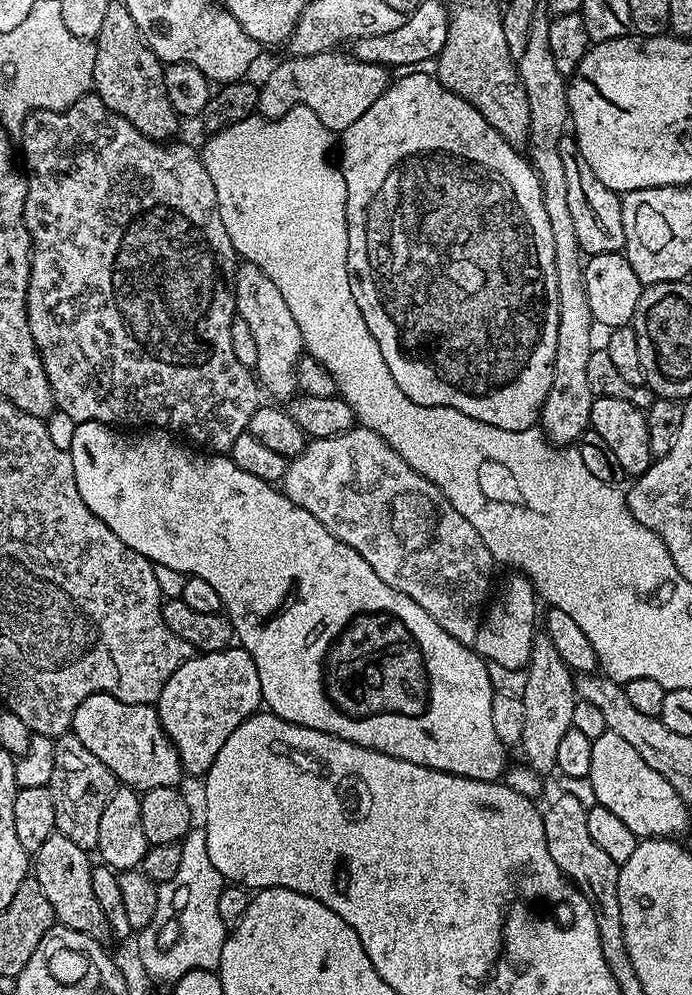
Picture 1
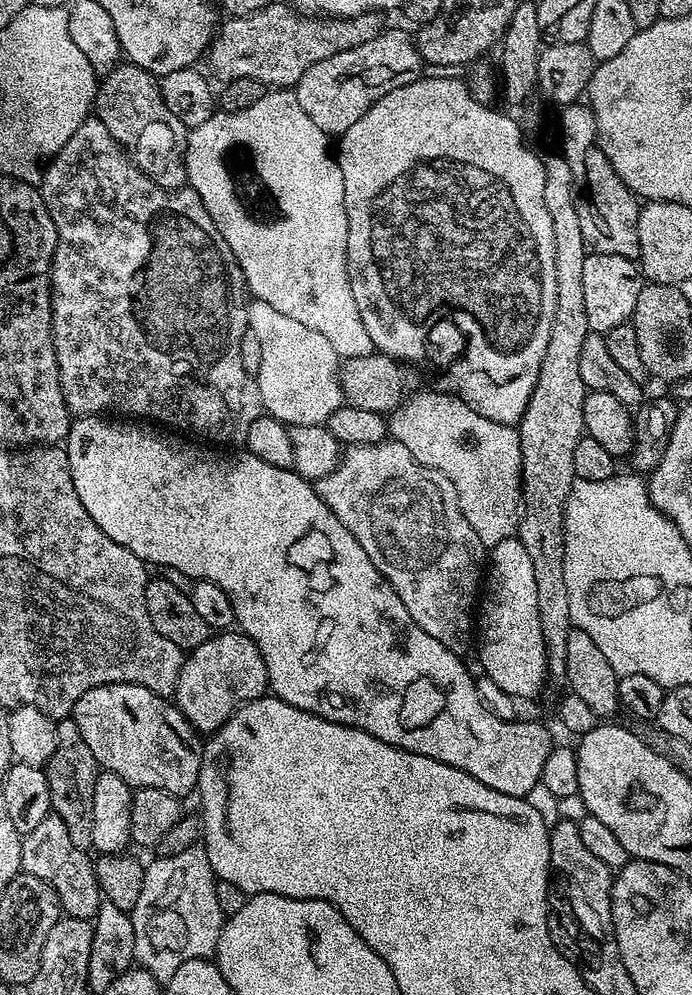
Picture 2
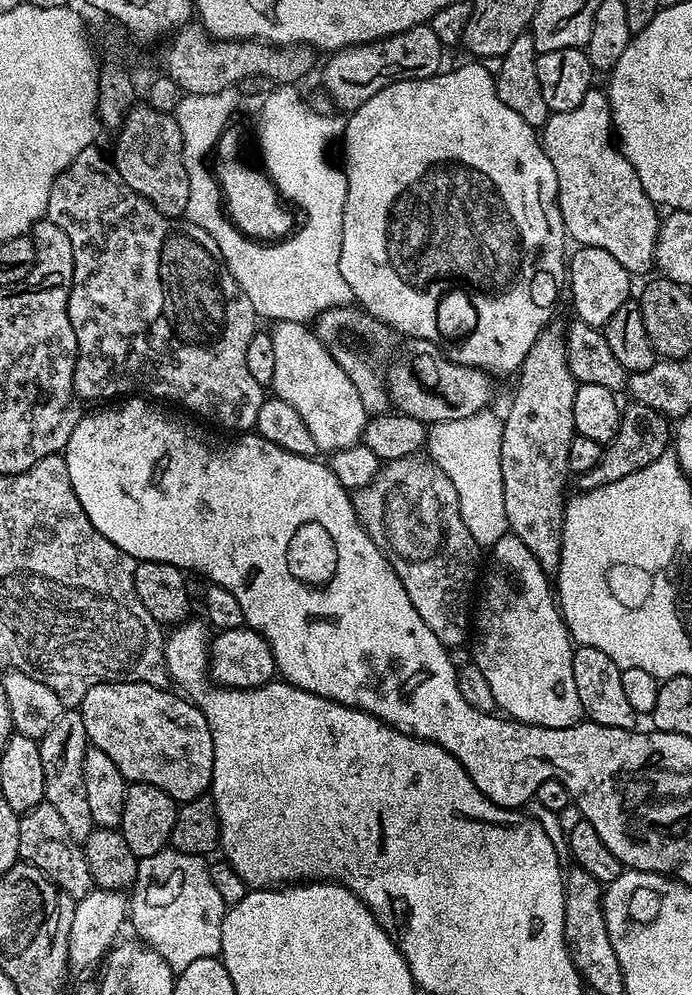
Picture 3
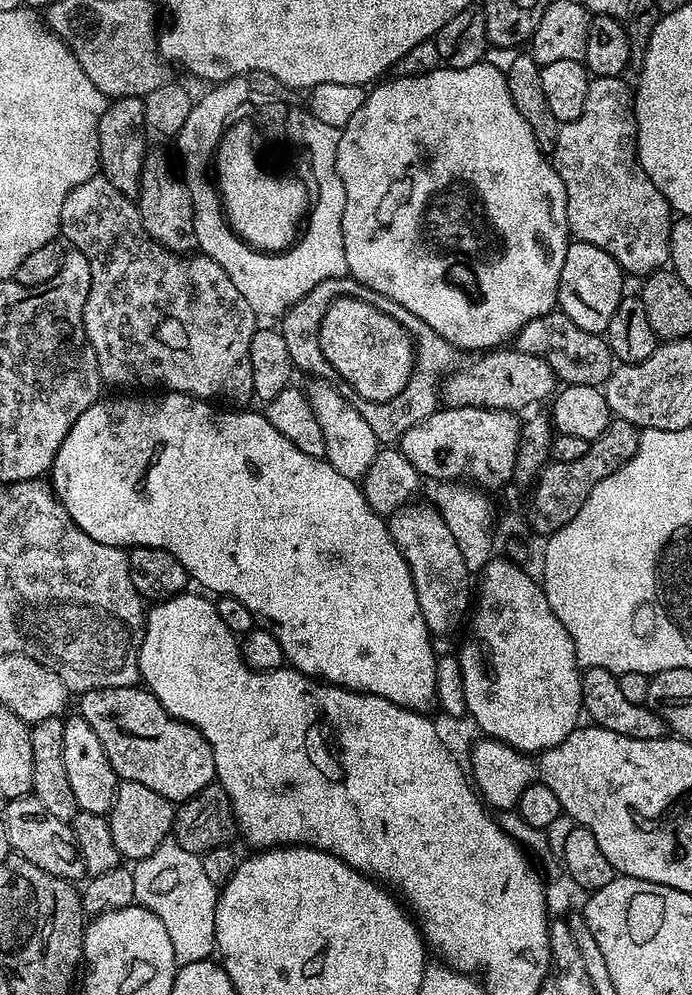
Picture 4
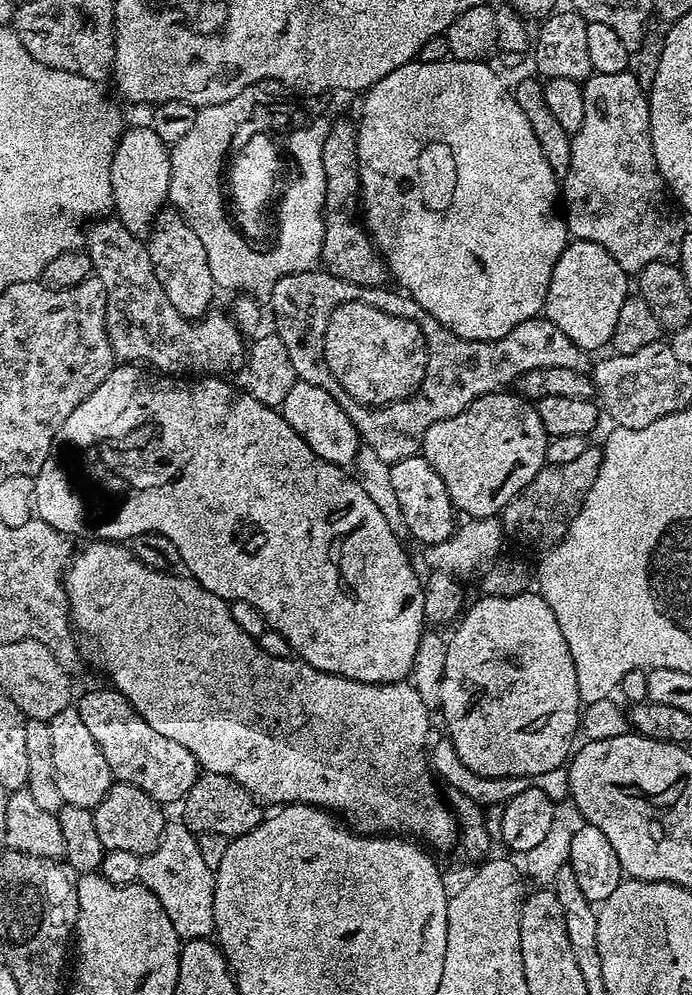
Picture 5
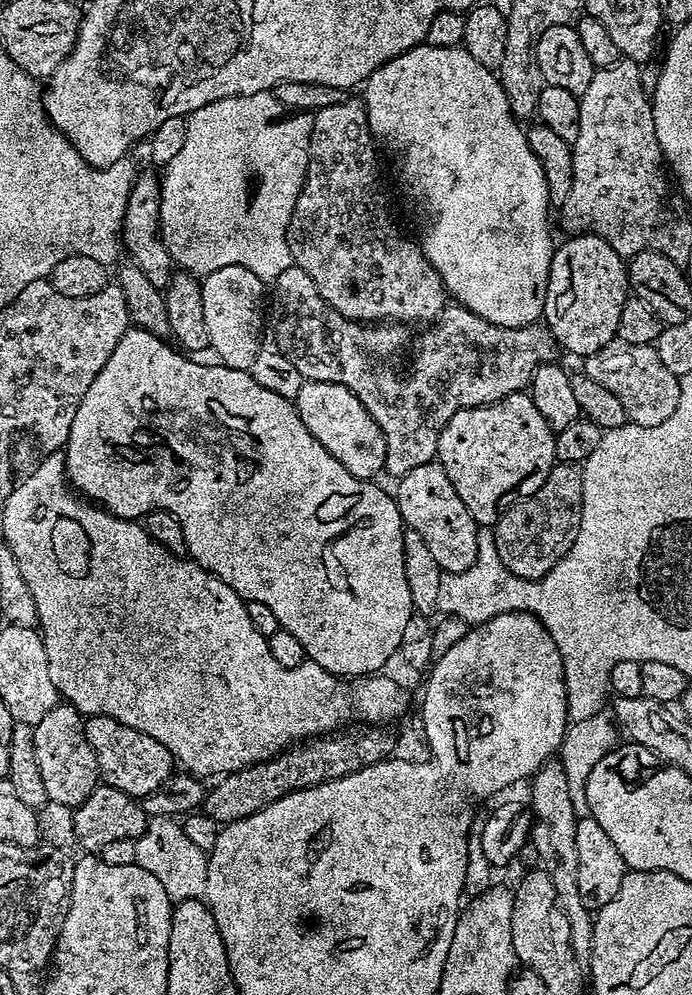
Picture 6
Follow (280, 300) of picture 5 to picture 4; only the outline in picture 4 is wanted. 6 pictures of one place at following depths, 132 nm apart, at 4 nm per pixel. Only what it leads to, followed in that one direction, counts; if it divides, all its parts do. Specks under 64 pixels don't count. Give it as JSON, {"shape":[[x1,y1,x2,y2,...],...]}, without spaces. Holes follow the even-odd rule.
{"shape":[[351,278,327,280,318,286,314,286,314,290,310,290,310,294,303,296,295,306,284,313,279,321,278,330,286,338,286,346,290,349,290,358,293,365,299,371,301,368,304,372,313,372,311,374,313,377,319,378,324,383,338,389,342,394,342,398,346,398,346,402,356,402,354,410,358,410,358,414,362,414,362,418,366,420,367,425,377,435,379,443,384,446,392,446,403,438,406,430,410,430,410,426,422,422,422,418,426,418,431,412,437,411,438,405,442,400,442,381,449,374,457,371,456,356,458,356,458,350,450,342,446,342,446,338,442,338,442,334,438,334,438,330,430,330,430,326,426,326,426,322,422,322,422,318,418,318,418,314,410,314,410,310,406,310,406,306,377,294,378,304,382,304,384,310,392,312,398,320,402,320,418,336,418,340,420,340,418,342,420,344,420,350,418,350,418,372,416,372,412,384,408,386,408,390,402,396,398,396,392,402,392,406,372,406,372,404,364,404,358,398,352,400,354,394,348,388,342,390,342,386,338,386,338,382,334,382,334,378,330,374,330,368,326,368,326,364,322,362,316,338,318,338,318,330,322,328,324,310,330,310,342,298,356,298,356,294,358,294,358,298,370,300,375,293,374,290,370,290,364,284,359,284,358,281],[559,310,547,312,530,322,526,322,526,326,522,326,522,330,514,337,514,344,521,352,534,354,534,358,542,358,547,362,550,370,554,370,557,381,564,384,600,388,612,377,614,357,607,339,599,332,582,330,582,326,576,325,575,322,570,322,570,318,566,318,566,314]]}

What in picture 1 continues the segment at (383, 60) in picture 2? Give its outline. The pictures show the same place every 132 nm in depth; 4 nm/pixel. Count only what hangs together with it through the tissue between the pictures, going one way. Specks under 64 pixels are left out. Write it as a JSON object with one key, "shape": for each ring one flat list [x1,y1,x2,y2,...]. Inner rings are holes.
{"shape":[[333,50,314,54,313,56,289,55,288,60,281,62,277,68,272,68,265,78,264,84,259,85,260,103,259,115,265,120,276,120,285,116,291,108,305,104,326,125,329,133,343,134,382,94,390,83,389,69,374,62,362,62,351,54]]}

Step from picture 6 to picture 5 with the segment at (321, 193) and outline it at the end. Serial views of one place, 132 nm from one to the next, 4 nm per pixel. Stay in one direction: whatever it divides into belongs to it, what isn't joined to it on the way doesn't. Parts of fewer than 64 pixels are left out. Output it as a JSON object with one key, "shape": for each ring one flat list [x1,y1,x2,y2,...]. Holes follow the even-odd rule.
{"shape":[[332,120,326,142,322,146,322,166,326,170,326,202,324,203,324,237,322,264,334,276,352,284,374,288,385,283,390,273,375,242,364,227,358,205,362,200,360,170,356,157,357,125,348,120]]}

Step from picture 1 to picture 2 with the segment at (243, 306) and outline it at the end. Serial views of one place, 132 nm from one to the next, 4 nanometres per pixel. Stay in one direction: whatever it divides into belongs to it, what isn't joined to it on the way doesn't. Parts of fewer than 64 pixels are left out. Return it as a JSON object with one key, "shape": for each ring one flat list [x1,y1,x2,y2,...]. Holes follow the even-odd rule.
{"shape":[[253,299,248,306,248,330,258,338,262,349,262,366,258,366,256,385,262,398,262,406,267,415,278,418,289,427,294,425,327,425,328,420,345,403,344,391,338,379,342,367,342,358,326,342,318,330,310,330,310,326,302,326,295,318,286,318,279,310,274,310,267,302]]}

